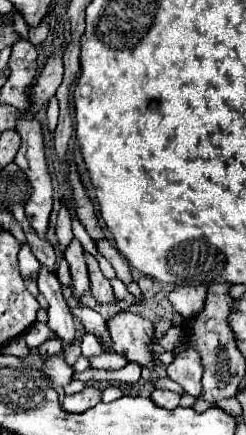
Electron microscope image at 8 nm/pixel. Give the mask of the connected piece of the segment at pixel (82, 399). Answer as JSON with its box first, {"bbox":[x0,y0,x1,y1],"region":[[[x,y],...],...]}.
{"bbox":[62,387,102,413],"region":[[[86,387],[84,391],[80,391],[80,393],[76,393],[76,395],[66,395],[64,401],[62,401],[62,407],[64,407],[64,411],[68,411],[68,413],[84,413],[84,411],[88,411],[90,407],[98,405],[98,403],[100,403],[100,397],[102,397],[102,393],[100,393],[98,389]]]}

